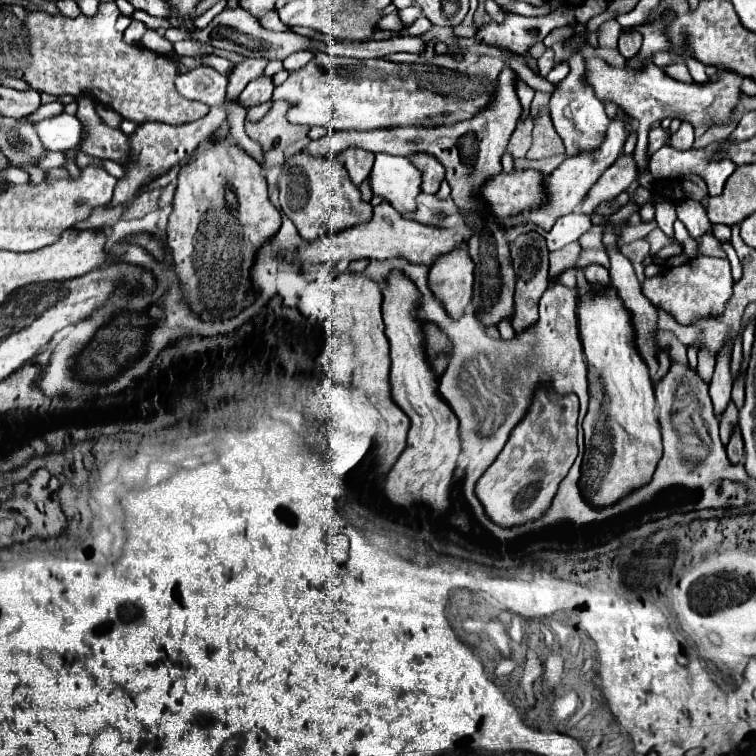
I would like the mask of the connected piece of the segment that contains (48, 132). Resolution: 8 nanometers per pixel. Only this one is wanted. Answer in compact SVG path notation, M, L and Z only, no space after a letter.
M68 113L44 119L36 125L36 129L44 147L48 147L50 151L78 149L82 139L86 137L86 129L78 121L78 117Z

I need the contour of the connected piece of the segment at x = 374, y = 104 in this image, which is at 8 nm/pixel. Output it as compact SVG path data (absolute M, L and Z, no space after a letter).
M318 53L314 59L298 69L292 71L290 77L274 89L272 99L286 99L292 109L288 111L288 121L304 123L304 125L322 125L328 129L356 129L356 131L370 131L370 129L394 129L406 125L454 125L460 121L470 119L494 99L494 81L484 75L468 75L450 71L436 65L426 63L392 63L386 59L350 59L350 57L336 57L328 53Z

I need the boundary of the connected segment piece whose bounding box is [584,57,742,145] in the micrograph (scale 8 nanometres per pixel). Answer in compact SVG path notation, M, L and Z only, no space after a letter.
M594 57L584 61L584 69L586 69L584 73L586 85L594 89L594 95L602 103L612 101L614 105L618 105L618 109L626 111L626 115L638 121L640 125L638 145L646 145L650 127L666 117L690 123L694 127L695 138L703 135L714 125L728 125L734 119L734 111L740 97L740 83L742 83L742 77L730 71L720 71L718 83L702 83L702 85L680 83L668 77L654 63L648 63L646 67L642 67L642 71L626 71L626 65L612 67L606 61L594 59Z

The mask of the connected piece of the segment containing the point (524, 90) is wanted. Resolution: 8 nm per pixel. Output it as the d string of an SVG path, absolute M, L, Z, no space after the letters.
M520 78L517 79L515 86L516 86L516 93L523 108L521 116L522 118L526 118L530 114L530 105L534 98L535 90L529 87Z

